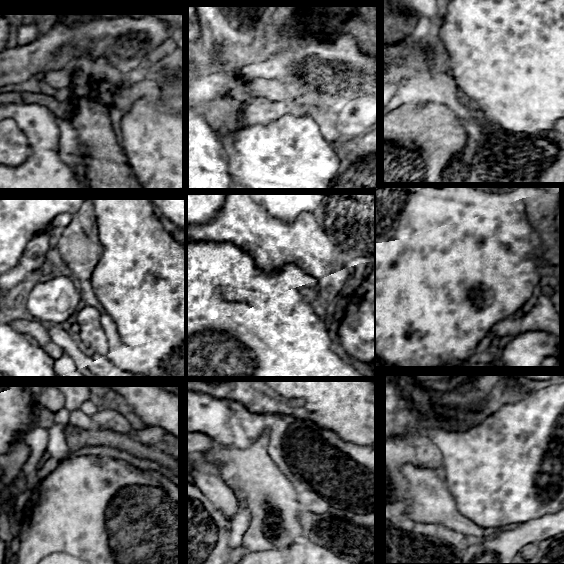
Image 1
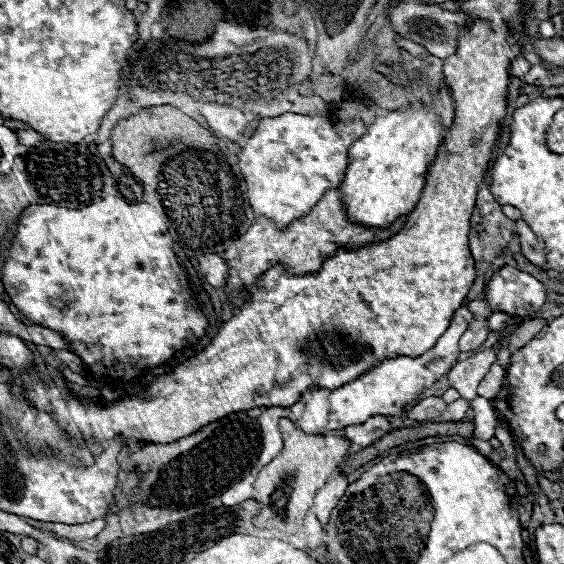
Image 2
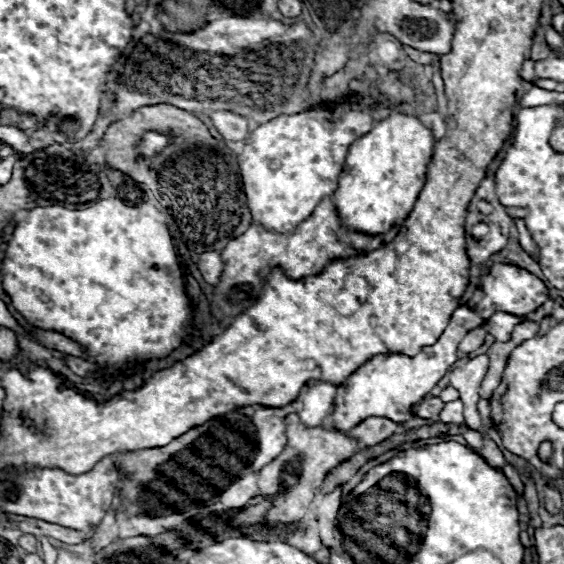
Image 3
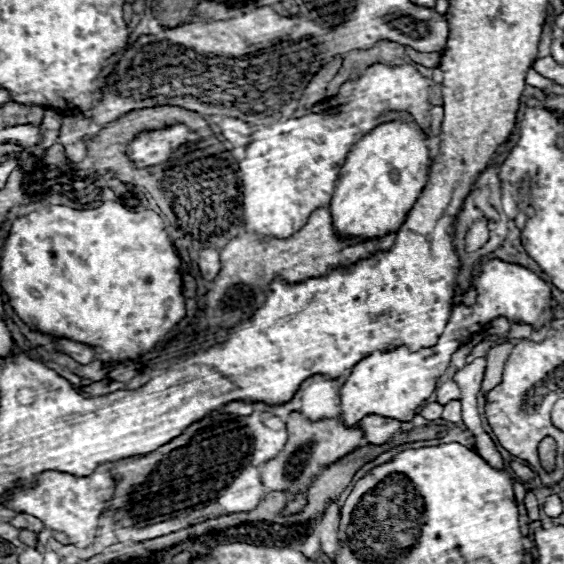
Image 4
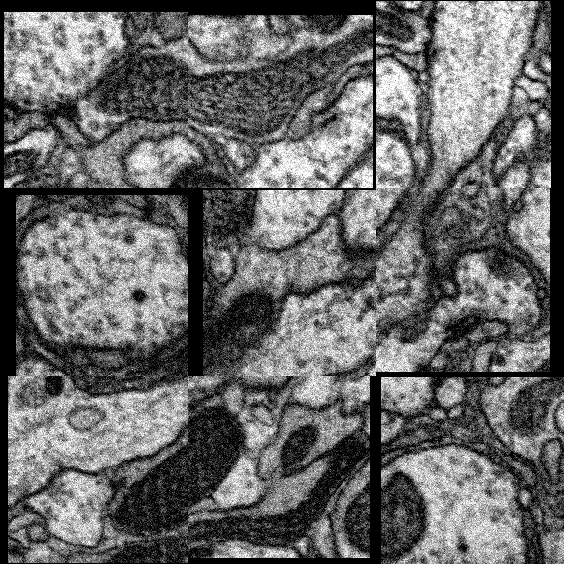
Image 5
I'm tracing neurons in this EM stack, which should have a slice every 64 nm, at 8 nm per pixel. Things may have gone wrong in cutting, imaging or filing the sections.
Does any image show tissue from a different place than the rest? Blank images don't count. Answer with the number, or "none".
none

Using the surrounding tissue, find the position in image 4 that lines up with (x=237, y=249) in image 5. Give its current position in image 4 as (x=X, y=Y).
(x=222, y=247)

